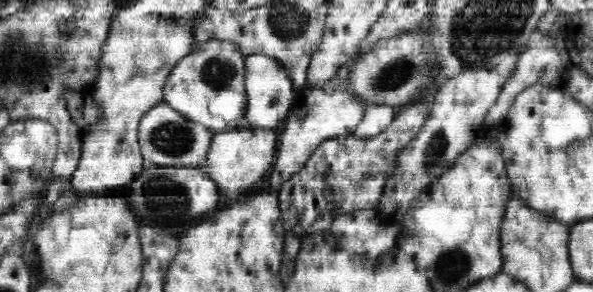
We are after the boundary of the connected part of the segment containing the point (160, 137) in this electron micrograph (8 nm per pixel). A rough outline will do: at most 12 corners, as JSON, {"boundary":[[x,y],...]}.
{"boundary":[[169,103],[143,114],[142,169],[206,163],[214,135]]}

